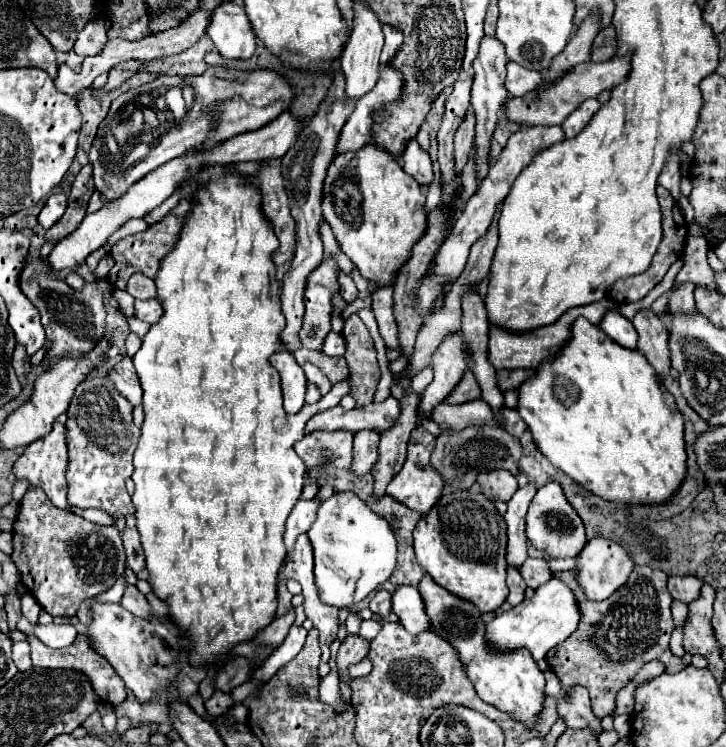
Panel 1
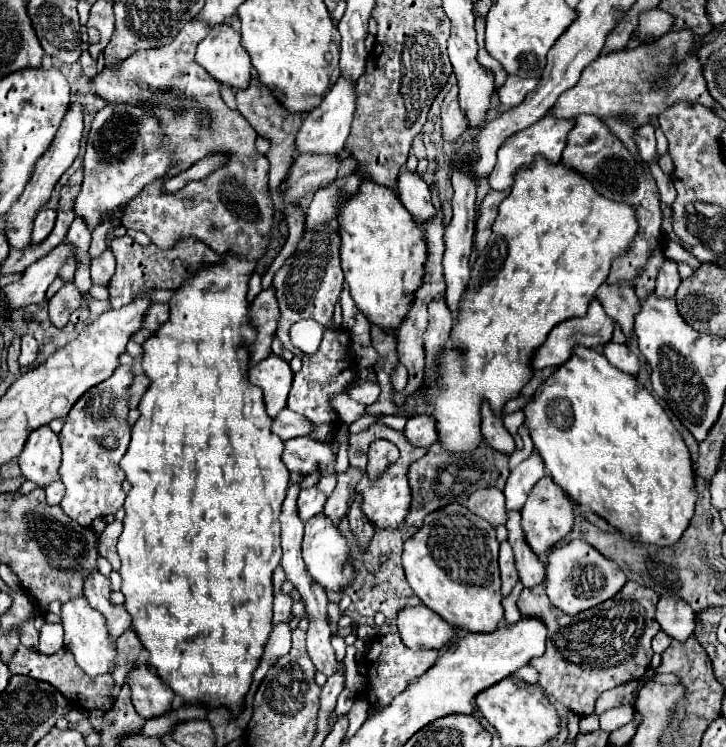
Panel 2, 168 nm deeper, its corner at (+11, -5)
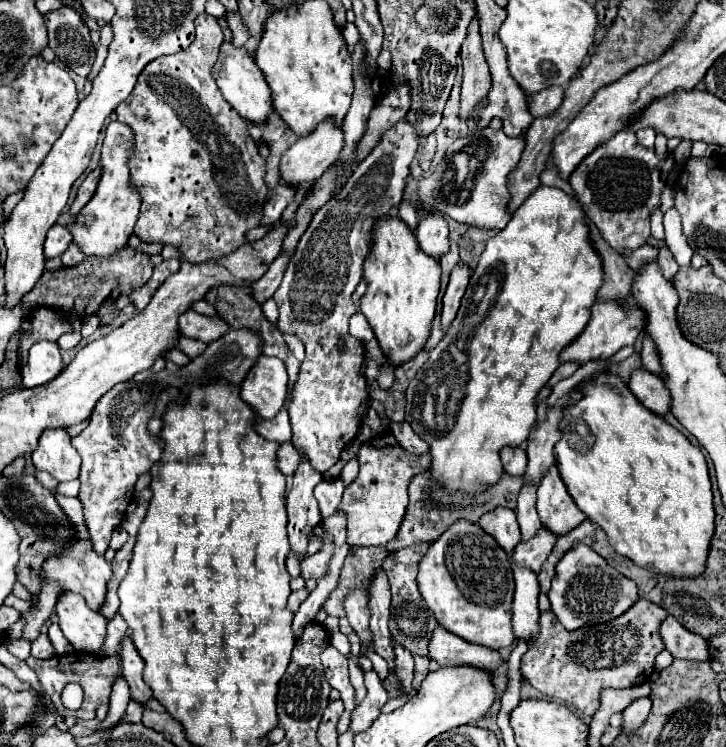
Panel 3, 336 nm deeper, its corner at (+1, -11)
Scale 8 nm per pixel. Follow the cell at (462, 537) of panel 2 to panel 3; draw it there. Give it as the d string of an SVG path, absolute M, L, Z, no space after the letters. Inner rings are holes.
M457 520L447 532L443 532L443 536L439 536L439 540L435 540L435 544L429 546L419 562L417 586L437 622L449 632L493 650L513 644L511 602L515 582L511 576L511 562L507 552L495 544L495 538L483 532L477 524Z

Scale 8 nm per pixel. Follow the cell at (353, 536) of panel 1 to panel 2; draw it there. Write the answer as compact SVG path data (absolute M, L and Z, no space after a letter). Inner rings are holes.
M319 514L305 522L305 538L303 538L303 562L313 576L315 582L319 582L323 588L333 592L343 592L343 588L349 586L353 580L353 566L349 564L349 546L345 538L341 536L341 530L333 526L333 522Z

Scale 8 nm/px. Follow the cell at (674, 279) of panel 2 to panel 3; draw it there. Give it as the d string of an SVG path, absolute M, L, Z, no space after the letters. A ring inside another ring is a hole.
M661 248L659 250L659 268L661 268L663 276L669 278L669 280L673 280L677 276L679 264L675 262L675 258L673 258L673 254L671 254L669 248Z

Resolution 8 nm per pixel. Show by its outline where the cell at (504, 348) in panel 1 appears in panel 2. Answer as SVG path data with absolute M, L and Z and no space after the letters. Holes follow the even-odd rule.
M593 300L589 304L589 310L583 318L573 318L573 320L565 320L561 324L557 324L543 346L539 346L535 350L535 356L533 356L533 370L543 370L547 366L561 366L563 362L567 362L567 358L571 358L573 354L573 346L585 346L585 348L595 348L595 346L601 346L601 344L607 344L613 336L613 320L605 314L603 306Z

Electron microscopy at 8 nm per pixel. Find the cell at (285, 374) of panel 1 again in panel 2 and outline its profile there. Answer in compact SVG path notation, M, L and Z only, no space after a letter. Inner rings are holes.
M269 354L265 360L249 368L249 382L263 390L265 410L271 418L275 418L277 410L285 408L285 398L289 394L289 386L293 382L293 372L289 364L275 354Z

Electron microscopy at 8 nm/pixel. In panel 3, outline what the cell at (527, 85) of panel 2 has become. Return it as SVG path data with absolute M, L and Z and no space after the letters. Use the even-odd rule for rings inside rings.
M555 86L555 88L545 88L543 92L529 94L527 104L529 104L531 116L537 118L537 116L547 116L547 114L555 112L563 100L563 92L565 92L565 88Z

